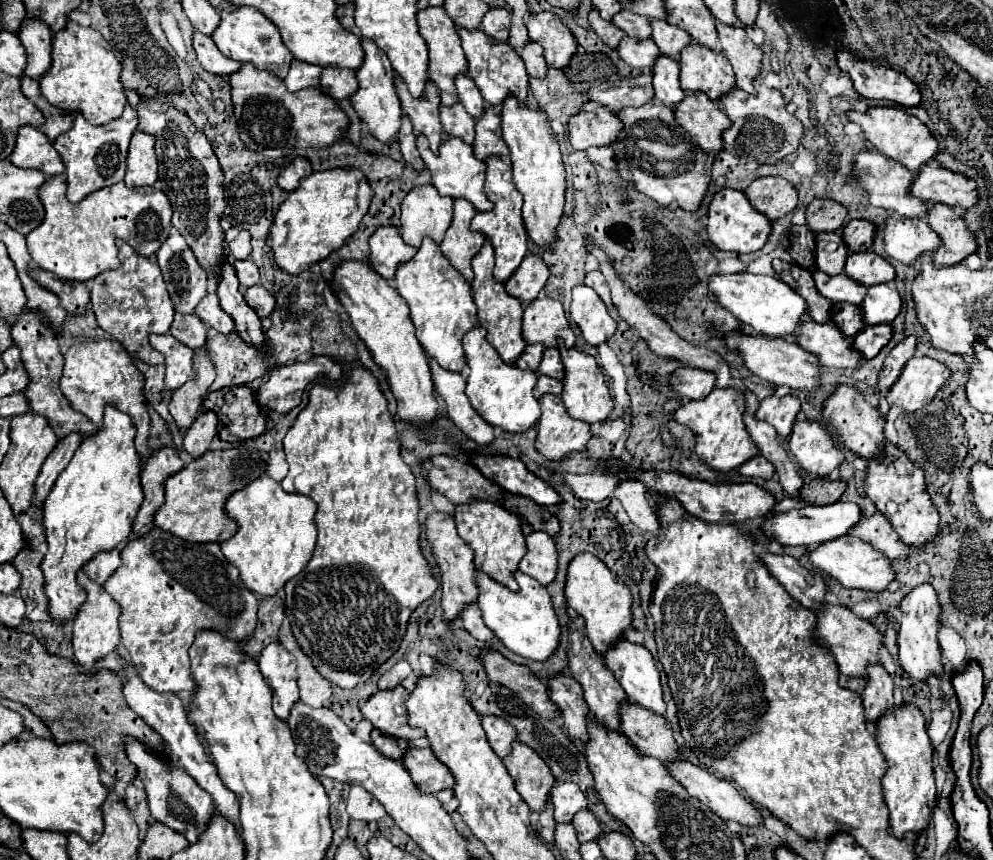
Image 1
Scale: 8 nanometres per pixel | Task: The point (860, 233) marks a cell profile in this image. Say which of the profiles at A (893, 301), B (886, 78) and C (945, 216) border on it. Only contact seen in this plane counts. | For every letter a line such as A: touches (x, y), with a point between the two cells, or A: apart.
A: apart
B: apart
C: apart

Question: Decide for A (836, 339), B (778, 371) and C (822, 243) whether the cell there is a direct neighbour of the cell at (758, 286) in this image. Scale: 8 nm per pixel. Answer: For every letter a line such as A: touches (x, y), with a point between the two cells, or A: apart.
A: touches (797, 327)
B: touches (772, 336)
C: apart

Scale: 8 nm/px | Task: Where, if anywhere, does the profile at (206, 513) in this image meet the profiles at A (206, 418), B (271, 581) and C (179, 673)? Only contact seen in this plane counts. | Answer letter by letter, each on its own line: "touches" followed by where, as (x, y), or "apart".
A: touches (202, 453)
B: touches (225, 502)
C: touches (189, 540)

